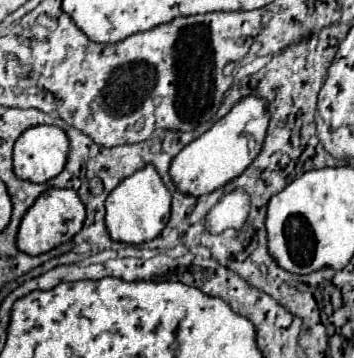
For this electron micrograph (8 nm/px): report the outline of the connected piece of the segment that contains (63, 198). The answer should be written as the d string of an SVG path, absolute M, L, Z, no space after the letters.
M48 188L46 192L42 192L42 196L38 196L38 200L22 216L22 222L18 228L18 238L16 238L18 250L24 254L30 254L30 256L38 256L42 252L52 250L54 246L64 244L82 228L84 214L86 214L84 204L74 190Z

